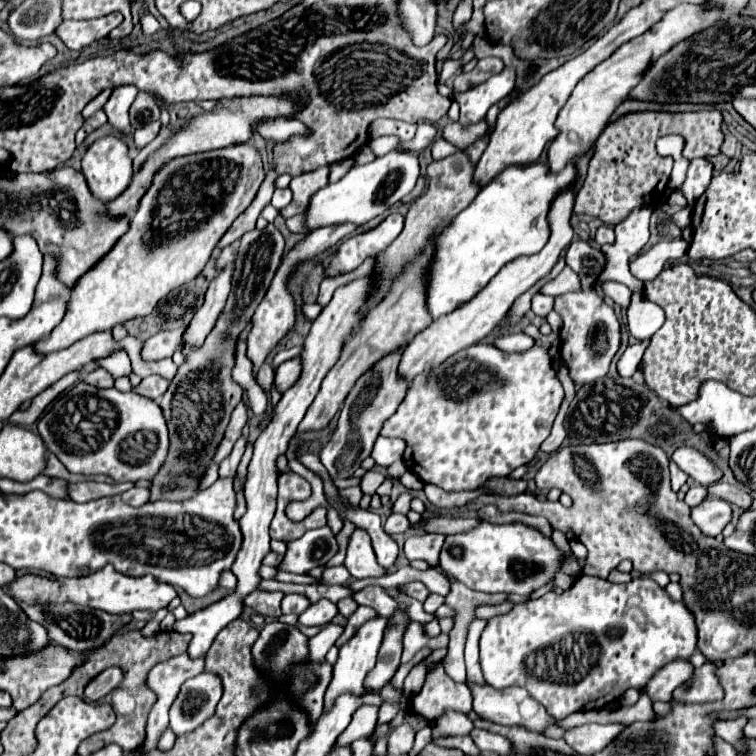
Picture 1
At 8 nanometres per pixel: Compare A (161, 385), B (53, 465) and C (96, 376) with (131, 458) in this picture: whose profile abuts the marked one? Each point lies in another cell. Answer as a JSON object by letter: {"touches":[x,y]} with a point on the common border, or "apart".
{"A":{"touches":[144,395]},"B":{"touches":[66,466]},"C":{"touches":[98,387]}}

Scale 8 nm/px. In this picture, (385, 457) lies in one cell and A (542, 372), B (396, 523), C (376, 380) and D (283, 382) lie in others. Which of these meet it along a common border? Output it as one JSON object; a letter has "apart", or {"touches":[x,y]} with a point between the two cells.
{"A":{"touches":[397,437]},"B":"apart","C":{"touches":[374,444]},"D":"apart"}

